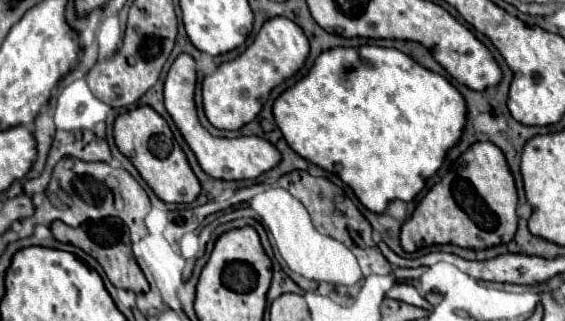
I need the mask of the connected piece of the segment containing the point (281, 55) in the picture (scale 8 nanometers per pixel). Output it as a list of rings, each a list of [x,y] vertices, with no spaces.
[[[284,16],[266,20],[254,42],[238,58],[222,62],[214,74],[204,78],[202,100],[208,122],[220,130],[240,130],[244,124],[252,122],[262,110],[270,90],[286,78],[294,76],[304,64],[308,52],[308,38],[298,24]]]

